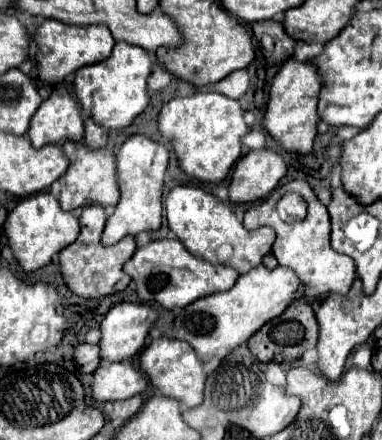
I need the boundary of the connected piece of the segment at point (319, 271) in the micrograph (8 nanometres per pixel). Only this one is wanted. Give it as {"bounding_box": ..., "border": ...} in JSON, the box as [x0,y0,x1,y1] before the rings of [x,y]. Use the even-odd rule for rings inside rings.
{"bounding_box":[243,179,355,297],"border":[[[297,179],[297,181],[289,181],[287,185],[277,187],[269,197],[265,197],[263,201],[253,203],[247,211],[245,211],[245,219],[243,225],[247,229],[257,229],[261,225],[269,225],[275,229],[277,239],[273,243],[273,255],[277,257],[279,265],[283,267],[291,267],[299,279],[305,283],[305,293],[307,297],[317,297],[321,293],[339,293],[345,295],[355,279],[355,263],[351,257],[341,255],[337,251],[331,249],[329,245],[329,233],[331,233],[331,221],[329,221],[329,213],[327,207],[315,197],[313,189],[309,187],[307,181]],[[285,193],[299,193],[305,201],[307,201],[307,217],[303,221],[297,223],[285,223],[279,219],[277,215],[277,201],[285,195]]]}

